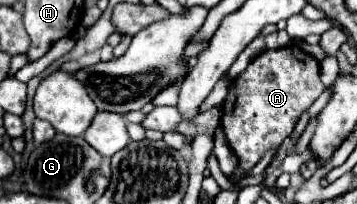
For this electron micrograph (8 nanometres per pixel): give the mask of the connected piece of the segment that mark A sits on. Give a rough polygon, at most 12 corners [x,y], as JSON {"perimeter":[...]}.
{"perimeter":[[297,44],[229,86],[221,126],[251,170],[325,90]]}

